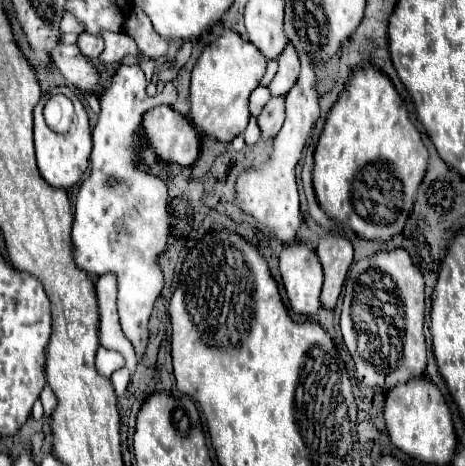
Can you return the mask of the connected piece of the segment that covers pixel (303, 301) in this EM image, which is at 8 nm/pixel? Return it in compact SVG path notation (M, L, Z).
M305 243L283 247L279 271L289 297L289 305L299 315L315 315L321 309L319 295L323 283L321 263L315 251Z

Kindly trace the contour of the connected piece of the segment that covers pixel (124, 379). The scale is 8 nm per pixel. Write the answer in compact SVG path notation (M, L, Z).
M127 367L115 371L109 379L111 379L111 383L113 383L113 389L115 389L117 397L123 397L125 391L127 391L127 385L129 385L129 371L127 371Z

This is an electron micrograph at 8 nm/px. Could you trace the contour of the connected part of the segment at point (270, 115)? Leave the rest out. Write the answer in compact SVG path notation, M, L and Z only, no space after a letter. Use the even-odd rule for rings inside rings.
M283 97L271 99L265 105L263 113L257 117L257 125L261 129L261 139L275 137L279 133L279 127L283 125L283 119L285 119L285 115L283 115Z

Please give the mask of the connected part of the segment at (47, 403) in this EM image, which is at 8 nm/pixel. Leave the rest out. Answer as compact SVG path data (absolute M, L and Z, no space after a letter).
M45 385L43 387L43 391L41 391L41 403L43 403L43 411L45 411L45 415L51 415L53 411L55 411L55 405L57 405L57 399L55 399L55 393L51 391L51 387L49 385Z

